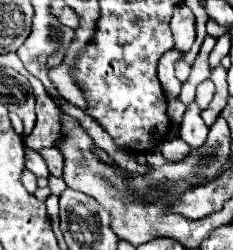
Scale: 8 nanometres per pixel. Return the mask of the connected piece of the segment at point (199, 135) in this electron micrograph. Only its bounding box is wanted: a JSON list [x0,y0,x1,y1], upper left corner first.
[179,102,209,146]

